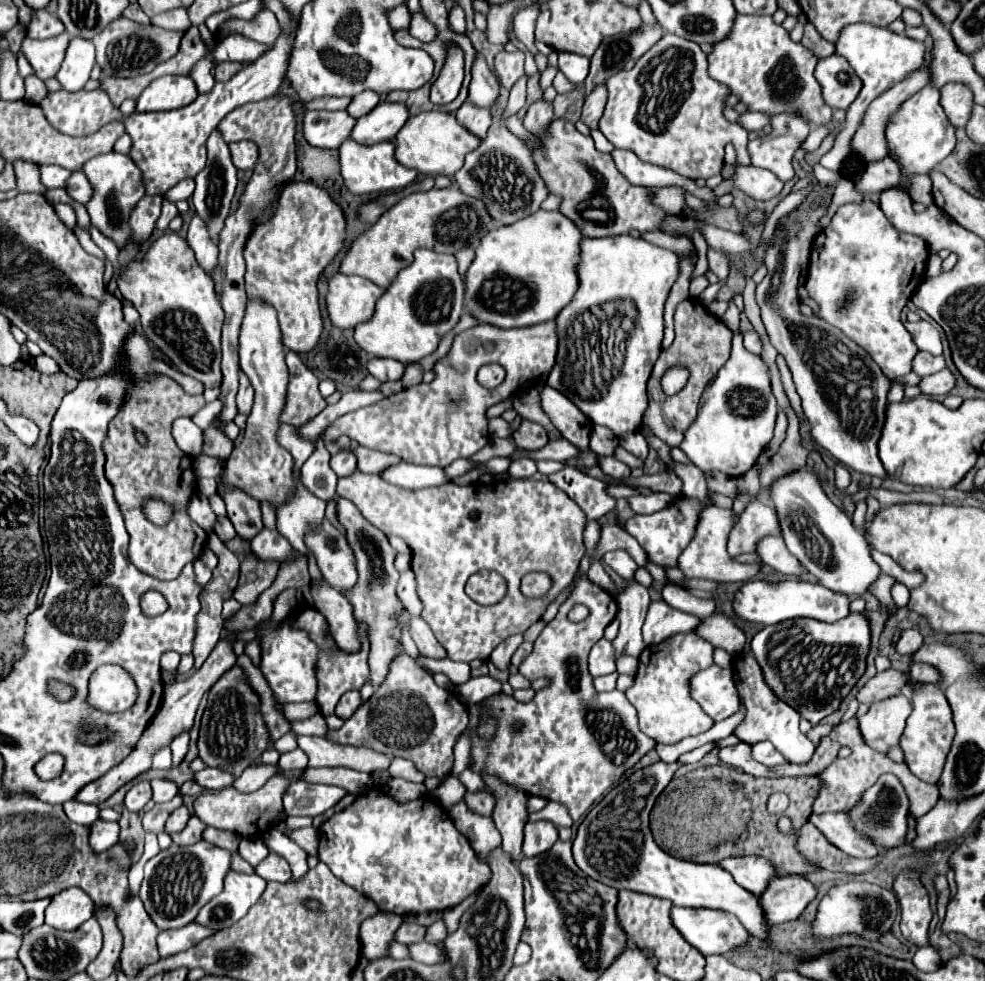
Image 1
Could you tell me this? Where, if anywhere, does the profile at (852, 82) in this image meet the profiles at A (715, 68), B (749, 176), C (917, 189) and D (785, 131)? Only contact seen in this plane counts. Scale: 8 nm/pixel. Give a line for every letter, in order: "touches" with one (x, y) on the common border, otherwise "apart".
A: touches (821, 87)
B: apart
C: apart
D: apart

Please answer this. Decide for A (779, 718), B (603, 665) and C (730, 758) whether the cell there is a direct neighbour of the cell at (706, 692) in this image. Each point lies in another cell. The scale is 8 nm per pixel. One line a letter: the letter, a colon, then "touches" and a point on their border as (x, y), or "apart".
A: touches (735, 686)
B: apart
C: apart

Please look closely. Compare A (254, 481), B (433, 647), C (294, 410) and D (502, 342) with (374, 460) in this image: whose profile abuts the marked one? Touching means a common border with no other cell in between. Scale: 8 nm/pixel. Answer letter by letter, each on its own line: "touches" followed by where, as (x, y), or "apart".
A: apart
B: apart
C: apart
D: touches (380, 451)

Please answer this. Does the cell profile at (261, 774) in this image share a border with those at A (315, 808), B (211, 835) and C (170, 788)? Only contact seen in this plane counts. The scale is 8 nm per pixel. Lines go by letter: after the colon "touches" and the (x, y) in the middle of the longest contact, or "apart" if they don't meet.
A: apart
B: apart
C: apart

